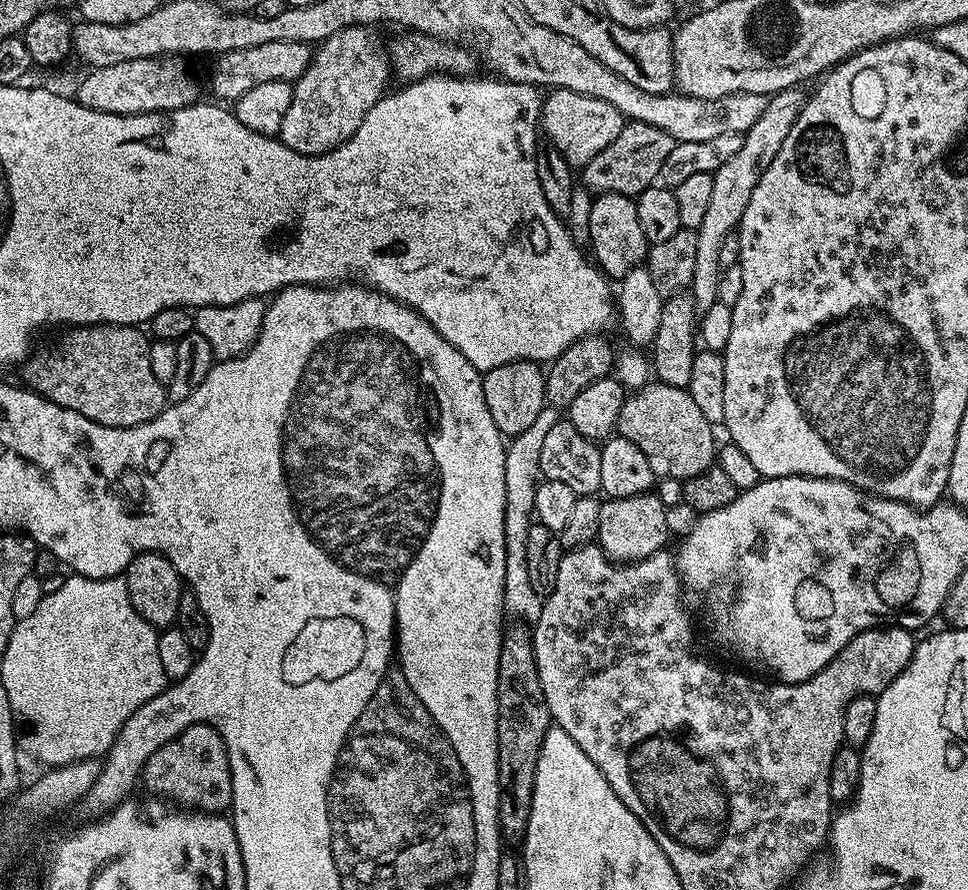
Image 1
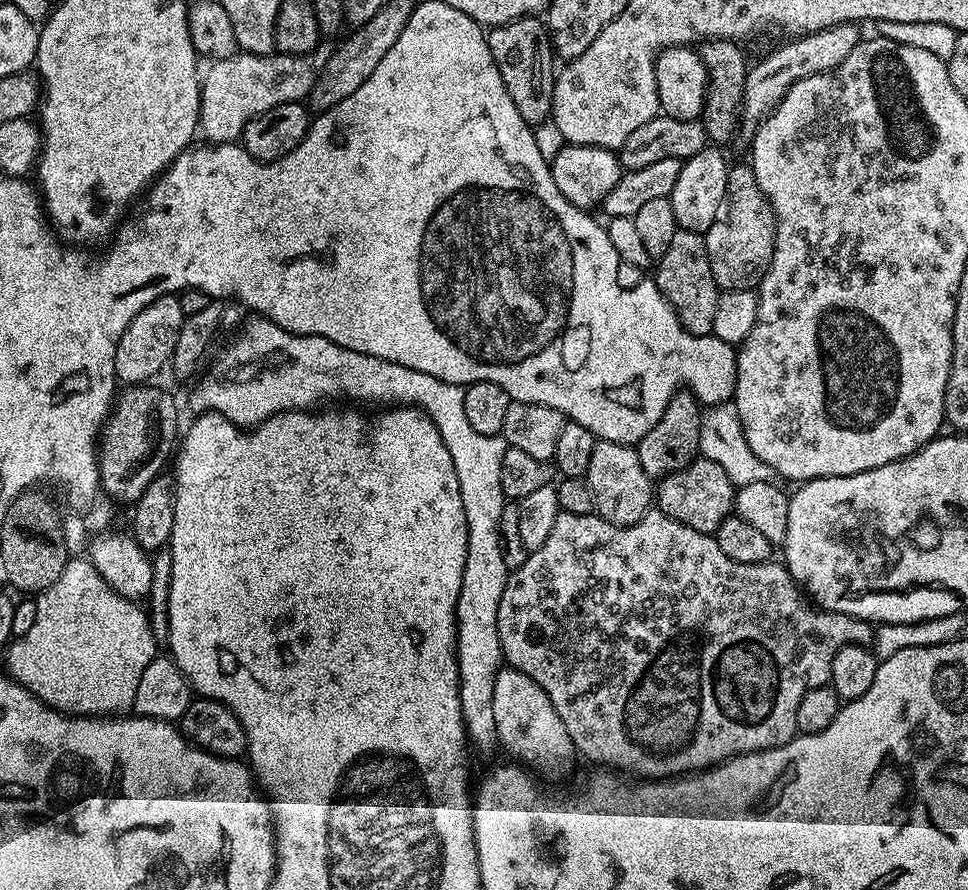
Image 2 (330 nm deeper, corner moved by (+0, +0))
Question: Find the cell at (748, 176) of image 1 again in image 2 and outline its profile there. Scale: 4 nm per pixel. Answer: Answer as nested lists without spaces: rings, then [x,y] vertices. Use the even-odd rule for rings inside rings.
[[[855,23],[831,24],[828,28],[818,28],[815,32],[797,35],[797,40],[788,40],[781,48],[776,48],[765,60],[753,63],[748,70],[746,86],[744,87],[744,102],[742,105],[742,124],[748,130],[756,125],[775,108],[776,104],[786,94],[786,90],[794,82],[812,76],[815,72],[830,72],[838,67],[845,58],[858,46],[862,39]]]

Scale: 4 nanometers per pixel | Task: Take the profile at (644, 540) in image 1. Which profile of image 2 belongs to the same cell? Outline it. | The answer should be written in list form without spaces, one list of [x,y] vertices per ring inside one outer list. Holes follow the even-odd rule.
[[[597,440],[586,477],[594,493],[595,515],[614,526],[630,526],[644,517],[654,504],[654,480],[642,470],[638,454],[631,444]]]

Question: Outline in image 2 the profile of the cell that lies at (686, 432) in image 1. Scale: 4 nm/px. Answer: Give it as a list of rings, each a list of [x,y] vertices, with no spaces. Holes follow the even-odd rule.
[[[703,458],[693,460],[674,474],[659,477],[654,488],[654,504],[659,511],[690,526],[690,530],[709,534],[715,534],[724,519],[733,515],[735,503],[736,488],[726,478],[722,466]]]

